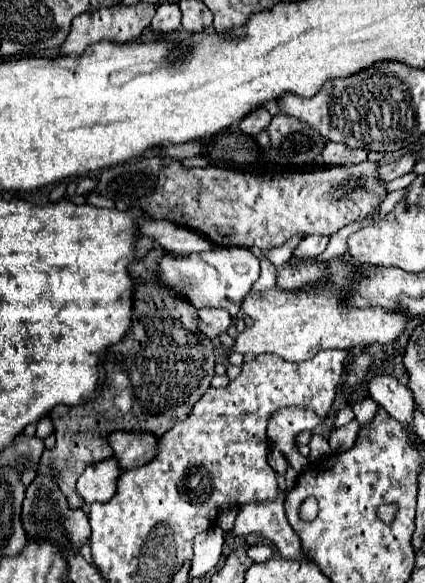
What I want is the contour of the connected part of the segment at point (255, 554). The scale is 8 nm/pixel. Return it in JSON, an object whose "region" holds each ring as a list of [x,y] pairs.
{"region":[[[256,545],[256,547],[252,547],[252,549],[248,549],[248,553],[246,553],[252,561],[258,561],[258,563],[262,563],[262,561],[268,561],[274,553],[272,553],[272,549],[268,547],[268,545]]]}

